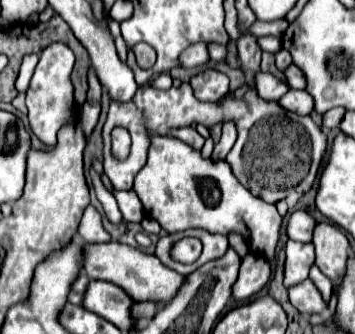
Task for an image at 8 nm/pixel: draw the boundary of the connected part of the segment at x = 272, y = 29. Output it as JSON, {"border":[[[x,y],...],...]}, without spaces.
{"border":[[[276,19],[276,21],[260,21],[260,23],[254,23],[252,25],[252,31],[256,33],[256,37],[266,37],[266,35],[276,35],[276,37],[282,37],[288,27],[288,21],[286,19]]]}

